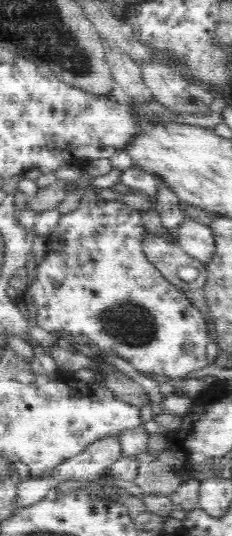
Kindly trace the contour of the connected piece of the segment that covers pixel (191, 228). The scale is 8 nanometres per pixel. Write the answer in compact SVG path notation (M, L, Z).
M188 217L177 230L178 242L184 252L207 264L214 254L216 243L210 226Z

